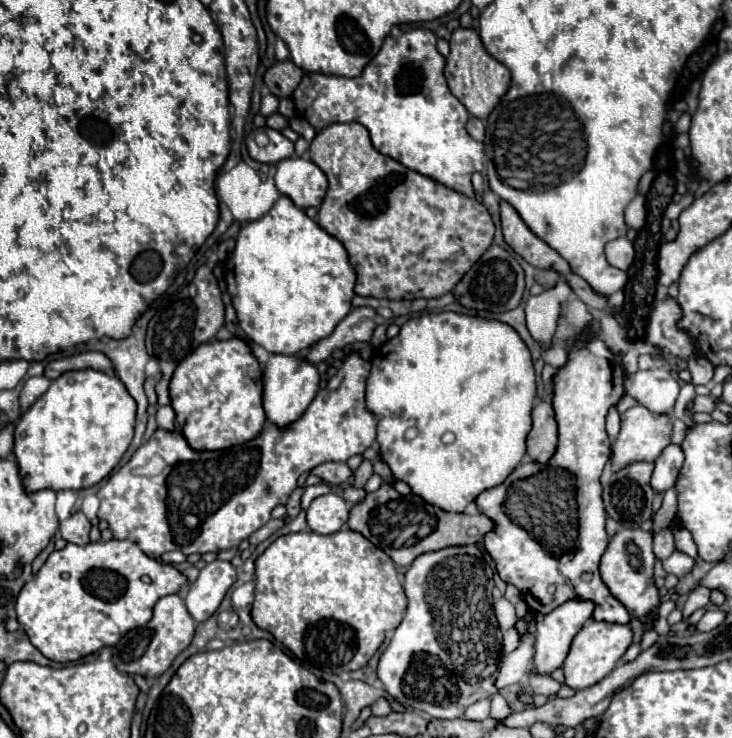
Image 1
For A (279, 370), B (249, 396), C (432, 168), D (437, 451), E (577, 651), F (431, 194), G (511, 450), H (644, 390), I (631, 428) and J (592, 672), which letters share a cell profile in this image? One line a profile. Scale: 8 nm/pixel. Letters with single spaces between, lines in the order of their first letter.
A
B
C
D G
E J
F
H
I

